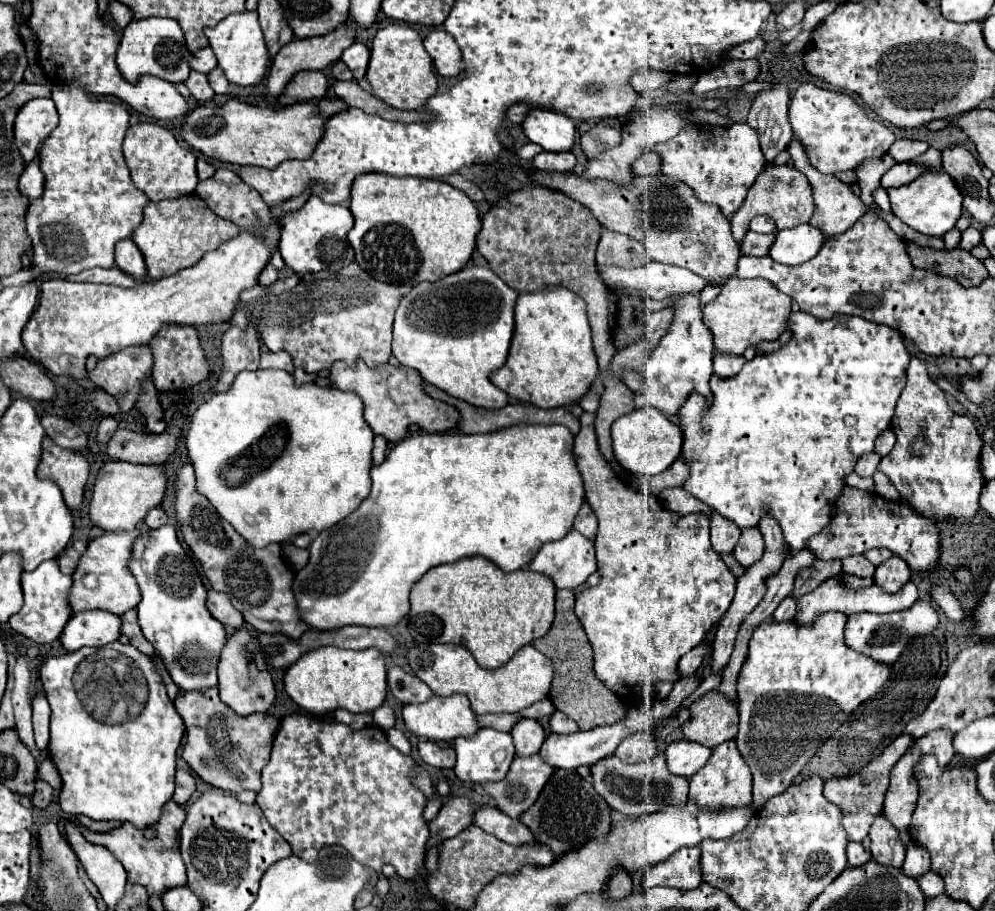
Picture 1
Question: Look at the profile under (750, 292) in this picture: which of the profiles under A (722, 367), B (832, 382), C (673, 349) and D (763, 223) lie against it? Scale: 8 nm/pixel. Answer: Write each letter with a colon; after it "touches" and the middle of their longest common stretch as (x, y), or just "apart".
A: touches (728, 355)
B: touches (788, 321)
C: touches (707, 328)
D: apart

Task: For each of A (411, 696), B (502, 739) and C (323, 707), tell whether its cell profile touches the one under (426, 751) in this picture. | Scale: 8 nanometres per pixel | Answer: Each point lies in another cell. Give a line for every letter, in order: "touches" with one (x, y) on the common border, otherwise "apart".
A: apart
B: touches (455, 756)
C: apart

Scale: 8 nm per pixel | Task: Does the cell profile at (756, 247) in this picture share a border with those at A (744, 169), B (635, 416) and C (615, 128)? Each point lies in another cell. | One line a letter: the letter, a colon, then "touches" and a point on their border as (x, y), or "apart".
A: apart
B: apart
C: apart

